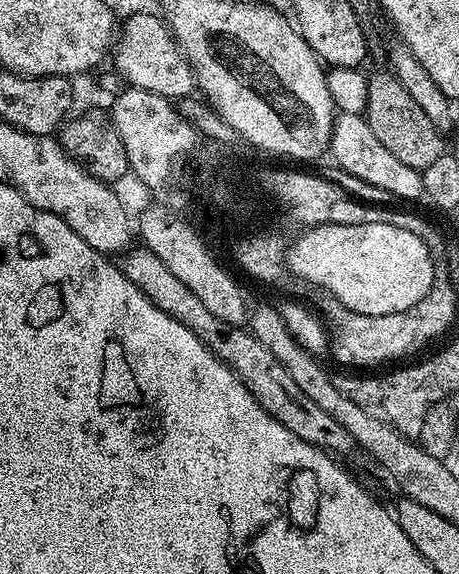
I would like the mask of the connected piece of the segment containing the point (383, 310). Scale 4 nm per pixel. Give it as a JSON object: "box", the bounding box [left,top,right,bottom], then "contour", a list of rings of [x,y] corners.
{"box":[285,224,435,316],"contour":[[[337,224],[304,229],[285,250],[287,269],[296,279],[325,288],[345,308],[369,316],[405,312],[434,284],[435,259],[421,239],[393,224]]]}

